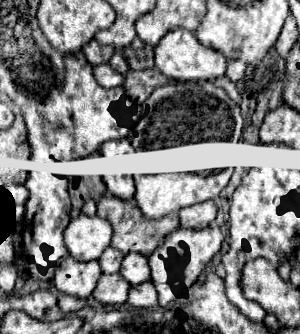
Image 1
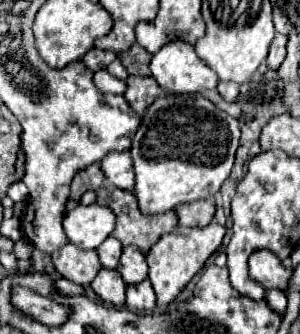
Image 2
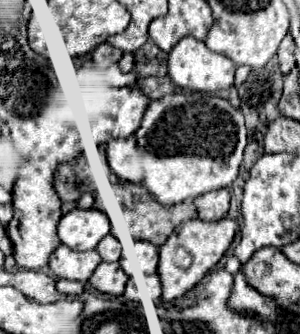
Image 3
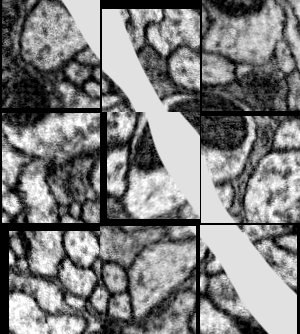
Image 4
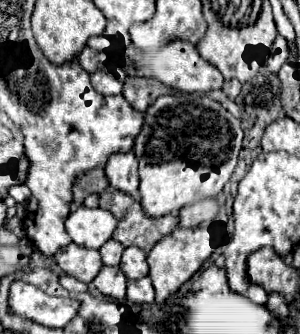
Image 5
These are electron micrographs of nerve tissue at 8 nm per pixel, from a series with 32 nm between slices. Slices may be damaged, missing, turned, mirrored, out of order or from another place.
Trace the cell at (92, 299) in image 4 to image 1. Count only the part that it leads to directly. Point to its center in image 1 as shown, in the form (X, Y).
(112, 290)

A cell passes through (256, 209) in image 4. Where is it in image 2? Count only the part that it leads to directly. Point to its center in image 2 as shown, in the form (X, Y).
(271, 211)

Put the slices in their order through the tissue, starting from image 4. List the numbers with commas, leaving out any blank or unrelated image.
4, 3, 1, 5, 2

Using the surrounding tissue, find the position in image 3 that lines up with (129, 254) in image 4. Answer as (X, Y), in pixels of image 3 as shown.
(166, 229)

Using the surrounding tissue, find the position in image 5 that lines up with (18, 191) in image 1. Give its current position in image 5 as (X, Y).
(18, 190)

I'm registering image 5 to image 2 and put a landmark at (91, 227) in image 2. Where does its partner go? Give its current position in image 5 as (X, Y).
(93, 229)

